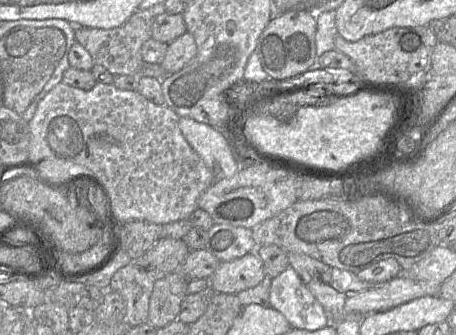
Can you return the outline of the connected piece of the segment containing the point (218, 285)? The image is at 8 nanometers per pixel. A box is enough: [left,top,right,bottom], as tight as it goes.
[209,251,265,295]

